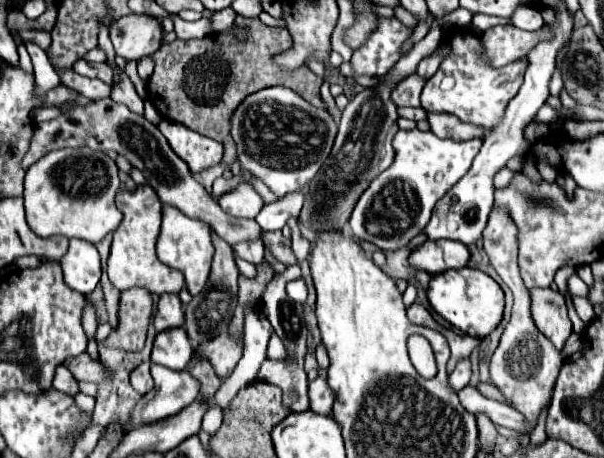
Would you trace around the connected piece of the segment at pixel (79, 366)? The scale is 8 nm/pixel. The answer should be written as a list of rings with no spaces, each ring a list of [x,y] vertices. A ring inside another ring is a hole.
[[[83,352],[83,356],[77,356],[77,358],[71,358],[71,360],[65,360],[63,366],[69,368],[69,372],[77,378],[77,380],[89,380],[89,382],[103,382],[107,376],[105,376],[105,370],[101,366],[101,362],[95,362],[89,358],[89,354]]]

